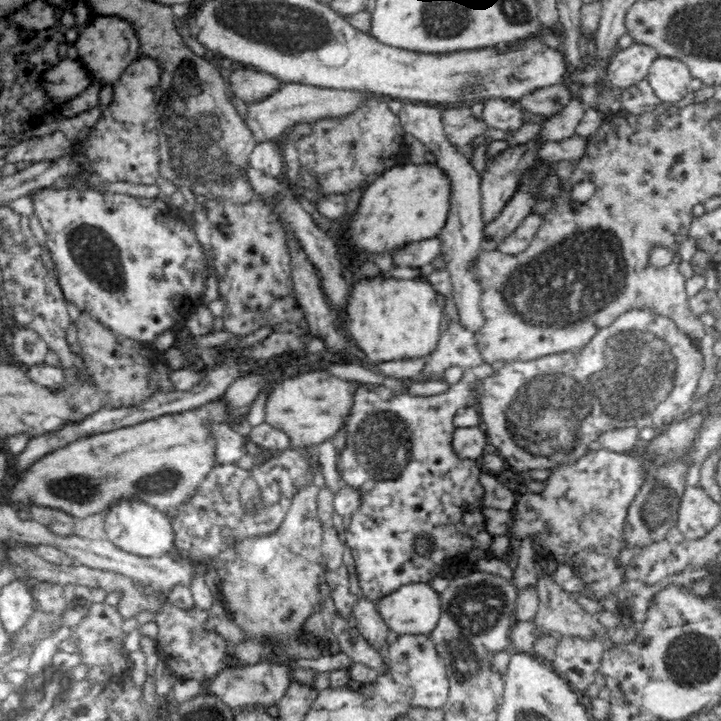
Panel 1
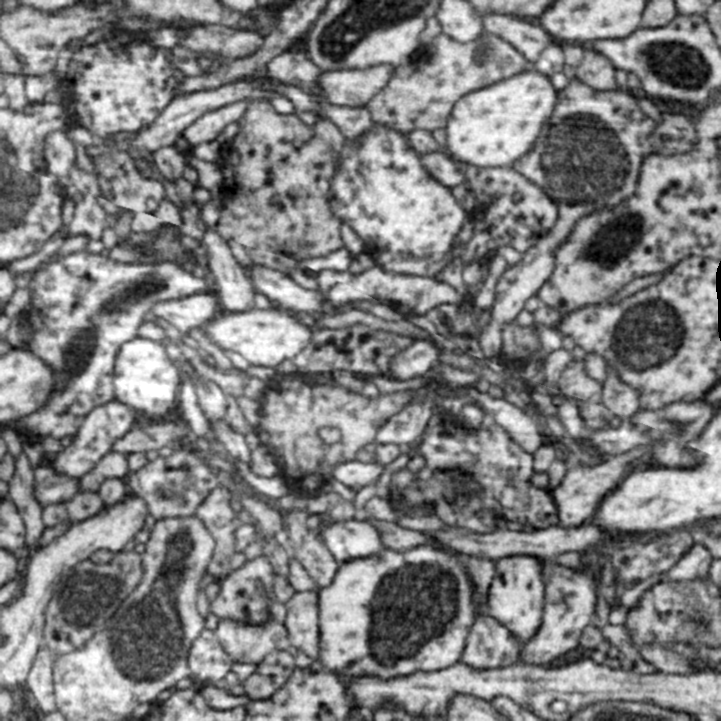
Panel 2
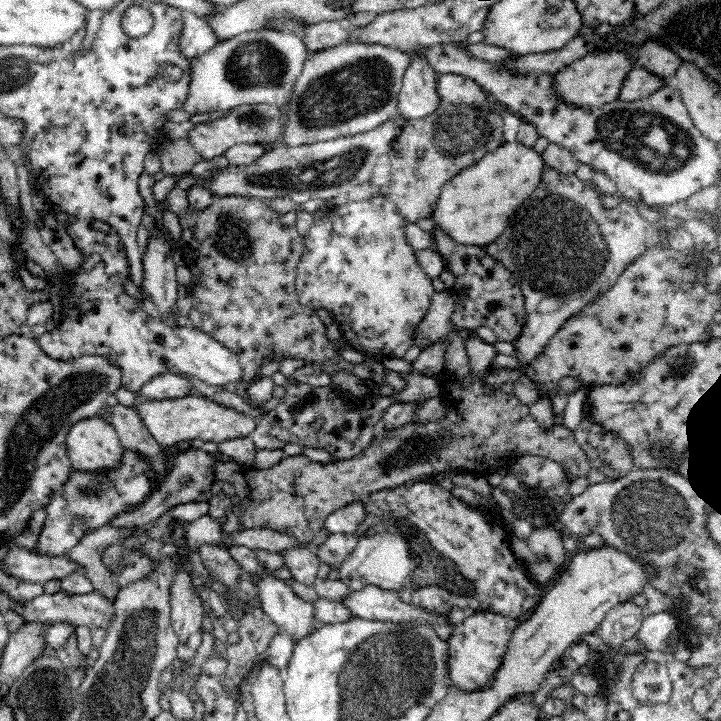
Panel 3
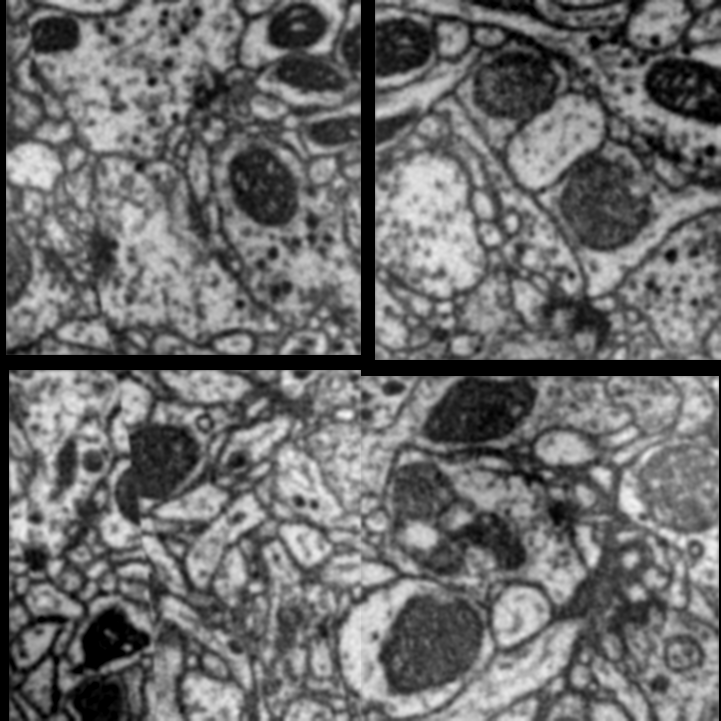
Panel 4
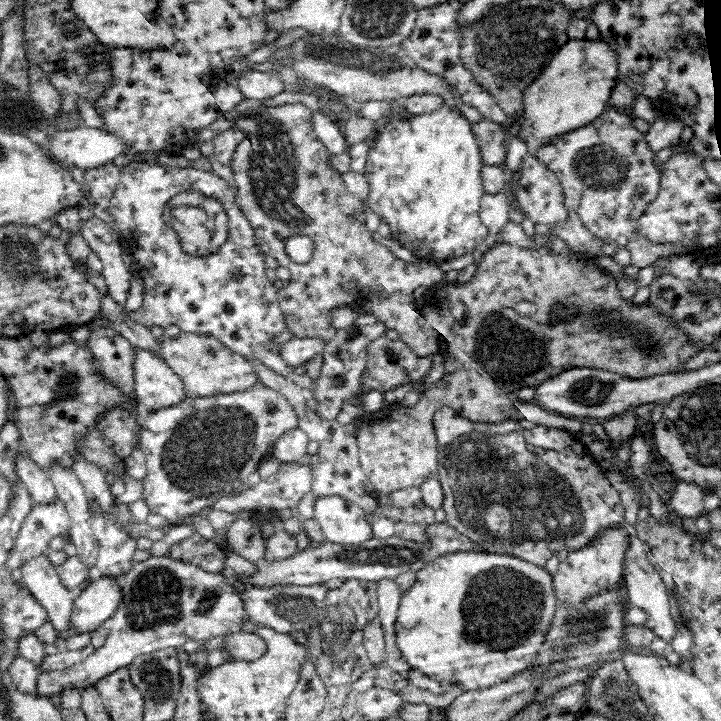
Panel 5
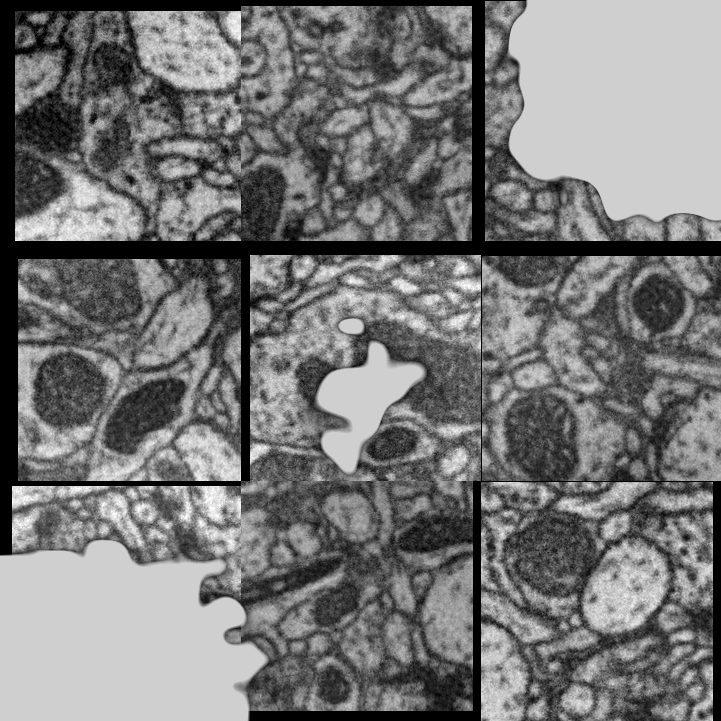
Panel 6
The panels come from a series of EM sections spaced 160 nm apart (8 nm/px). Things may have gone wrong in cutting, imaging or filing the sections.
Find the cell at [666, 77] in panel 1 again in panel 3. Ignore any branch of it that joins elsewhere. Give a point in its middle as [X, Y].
[712, 112]

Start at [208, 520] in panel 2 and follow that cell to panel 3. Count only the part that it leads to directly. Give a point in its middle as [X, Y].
[187, 607]

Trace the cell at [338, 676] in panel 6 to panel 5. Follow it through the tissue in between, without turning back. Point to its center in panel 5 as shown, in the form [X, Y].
[303, 709]

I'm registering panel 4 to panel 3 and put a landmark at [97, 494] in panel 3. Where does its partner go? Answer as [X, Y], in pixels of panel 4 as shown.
[140, 468]

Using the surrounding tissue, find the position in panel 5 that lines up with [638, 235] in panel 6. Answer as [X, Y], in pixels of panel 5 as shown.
[127, 699]

